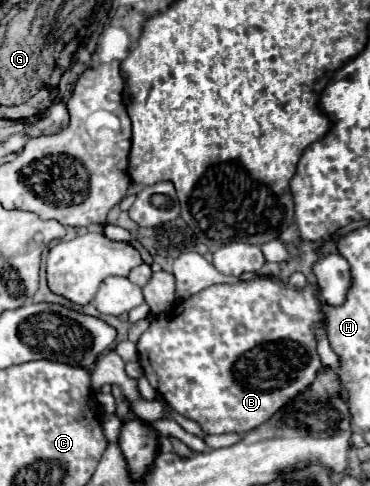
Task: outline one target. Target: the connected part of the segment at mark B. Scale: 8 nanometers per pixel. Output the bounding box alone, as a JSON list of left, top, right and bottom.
[138,278,322,434]

